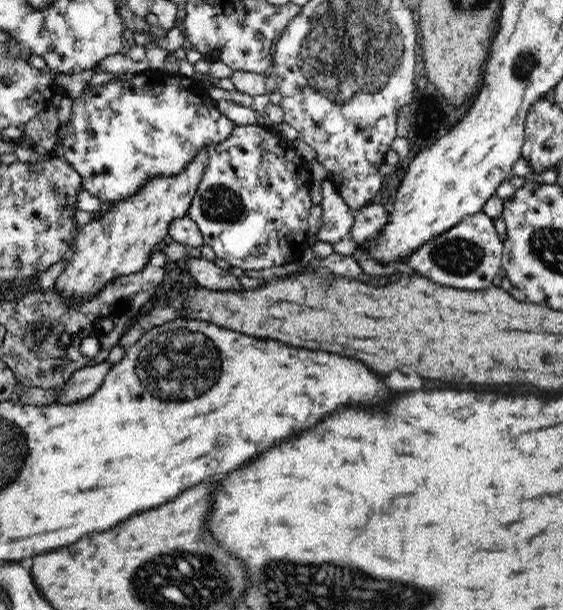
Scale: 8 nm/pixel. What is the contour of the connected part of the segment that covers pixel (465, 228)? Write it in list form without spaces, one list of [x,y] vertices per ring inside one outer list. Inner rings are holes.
[[[483,211],[467,216],[459,224],[423,244],[407,264],[433,282],[457,289],[478,291],[493,284],[493,278],[502,267],[503,241],[493,225],[493,219]]]

